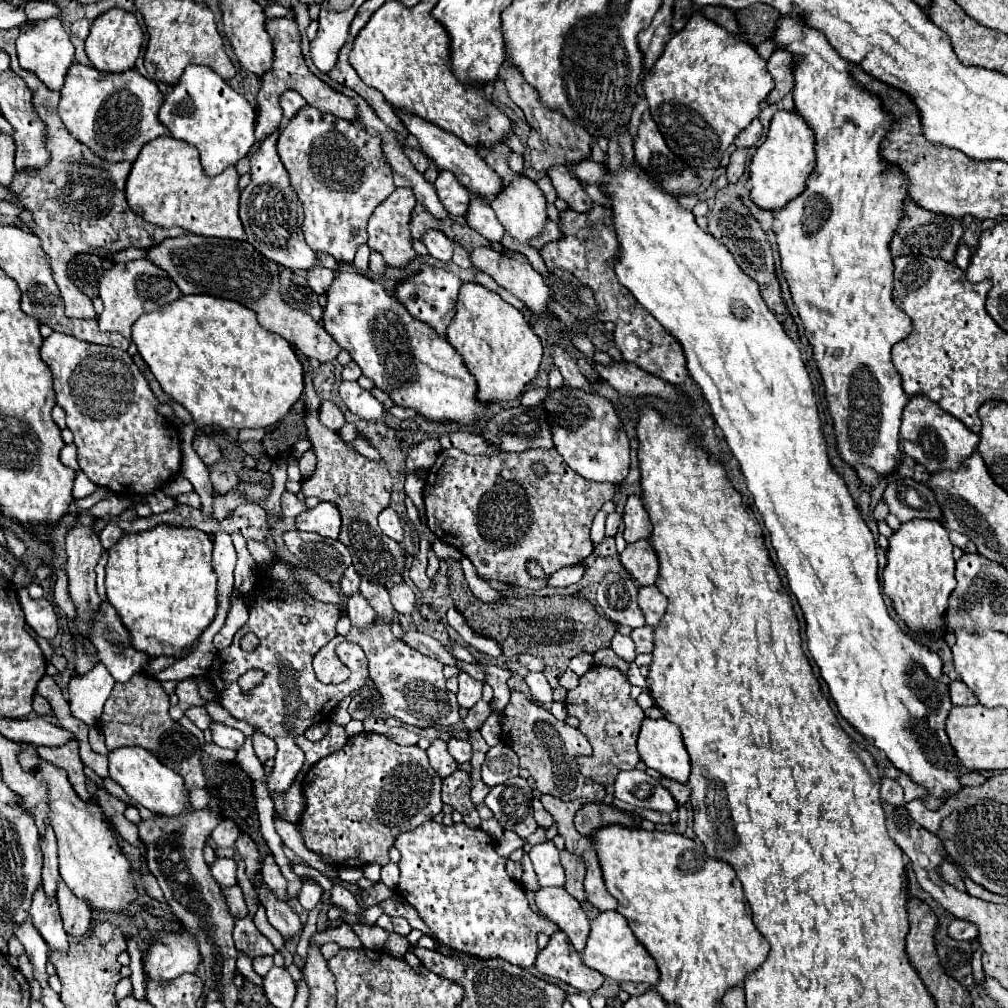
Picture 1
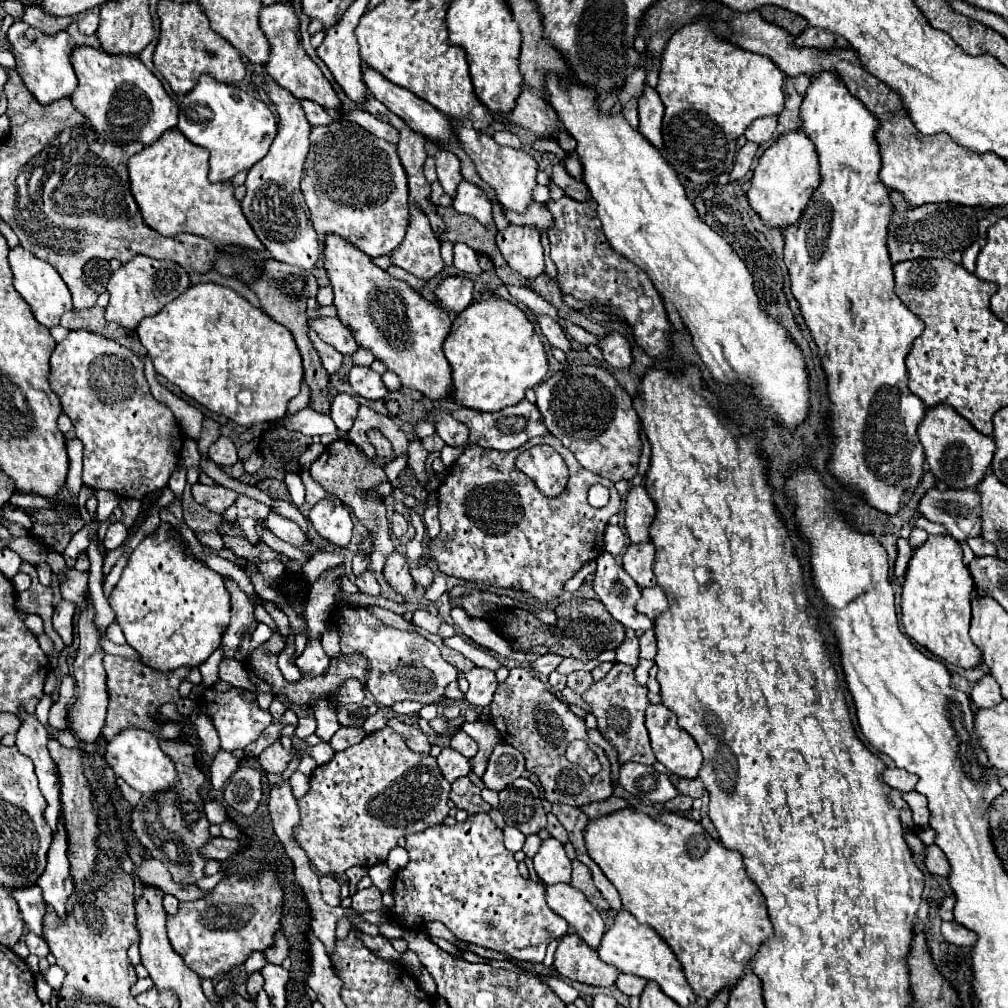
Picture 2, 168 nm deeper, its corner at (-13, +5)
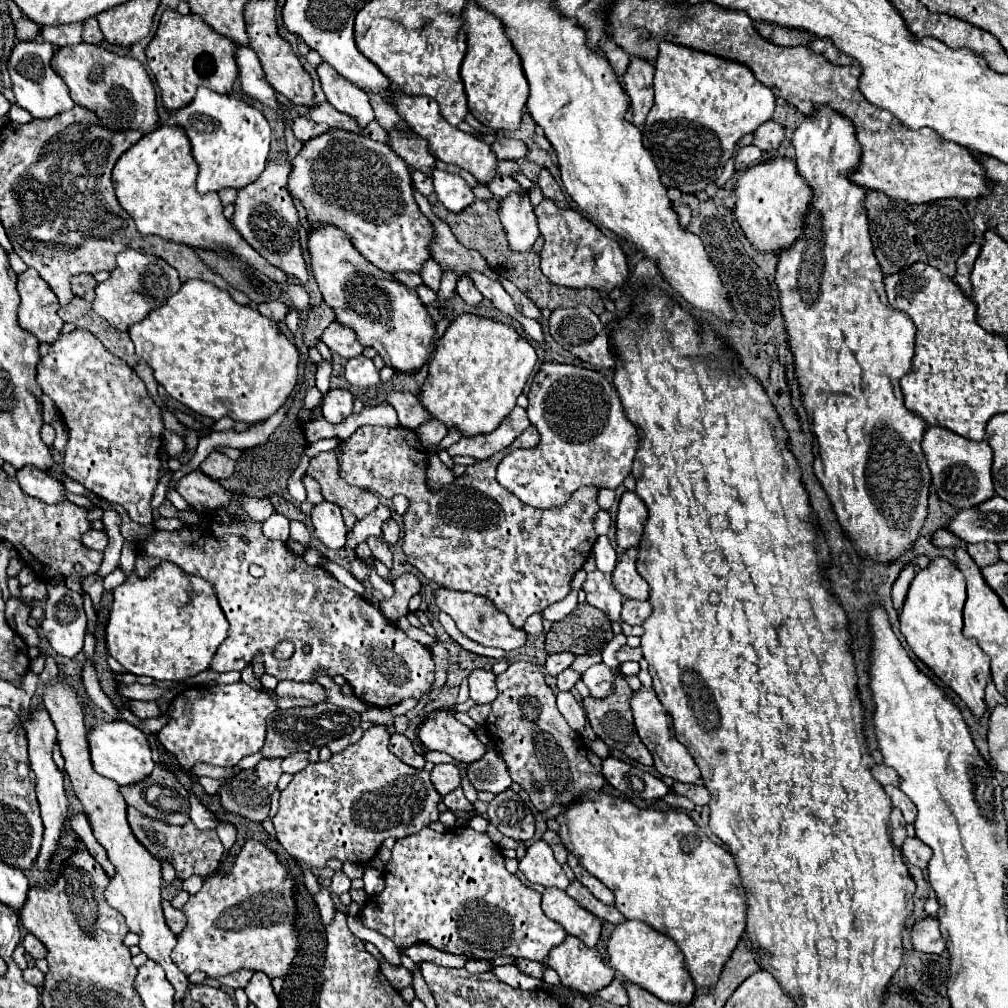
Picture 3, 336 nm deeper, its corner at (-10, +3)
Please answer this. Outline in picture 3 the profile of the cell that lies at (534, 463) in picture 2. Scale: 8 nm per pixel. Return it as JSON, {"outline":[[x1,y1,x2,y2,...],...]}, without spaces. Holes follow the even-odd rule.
{"outline":[[545,362,543,368,535,374,527,396,529,420,541,432,541,444,529,450,513,450,501,460,497,468,497,480,501,486,505,486,529,506,555,508,565,504,569,500,569,494,579,486,617,488,619,484,623,484,623,480,631,474,633,458,639,446,639,434,637,428,625,418,615,386,609,384,609,380,599,370]]}

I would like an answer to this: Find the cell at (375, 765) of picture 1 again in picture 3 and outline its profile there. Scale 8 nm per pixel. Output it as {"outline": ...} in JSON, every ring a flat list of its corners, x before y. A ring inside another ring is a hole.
{"outline":[[373,724,369,730,365,730,357,744,333,754,327,762,313,762,303,772,293,776,291,784,281,792,279,812,273,818,275,836,289,856,301,860,313,870,327,868,327,862,333,858,367,866,377,856,385,838,399,840,419,832,429,822,439,820,437,804,441,798,429,780,429,772,413,770,405,762,397,760,397,756,389,752,389,738,387,726]]}

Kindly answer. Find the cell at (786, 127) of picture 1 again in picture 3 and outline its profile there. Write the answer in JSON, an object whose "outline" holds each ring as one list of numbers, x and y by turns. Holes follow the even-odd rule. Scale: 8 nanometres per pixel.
{"outline":[[779,156,749,168,737,180,735,194,735,218,739,220,745,236,759,252,779,252,783,248,789,248,801,236,803,218,811,204,813,192,809,184,805,184,805,178,799,176,793,158]]}

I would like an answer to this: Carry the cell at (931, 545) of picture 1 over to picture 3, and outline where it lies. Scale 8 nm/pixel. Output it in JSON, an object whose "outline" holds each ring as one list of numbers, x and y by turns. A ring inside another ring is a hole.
{"outline":[[933,558,927,568,919,570,909,586,907,598,903,602,899,622,901,634,915,652,915,656,925,662,947,686,951,686,961,700,979,718,985,712,983,692,991,678,989,658,971,638,963,636,963,606,965,606,965,578,955,568,955,564,945,558]]}

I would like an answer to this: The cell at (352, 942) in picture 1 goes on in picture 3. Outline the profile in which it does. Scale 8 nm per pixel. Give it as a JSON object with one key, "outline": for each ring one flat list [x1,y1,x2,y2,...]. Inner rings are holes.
{"outline":[[385,958,379,962,381,964,381,972,383,972,383,976,393,984,393,986,397,986,397,990,403,990,403,988,407,988,407,986,411,986,411,972,405,968,405,966,393,966,393,964,389,964]]}

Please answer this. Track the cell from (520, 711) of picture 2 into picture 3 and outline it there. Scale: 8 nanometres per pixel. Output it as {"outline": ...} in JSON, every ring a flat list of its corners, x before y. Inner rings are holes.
{"outline":[[531,662,509,664,509,668,497,676,497,690,499,696,491,704,485,728,507,762,513,782,527,790,539,812,553,804,569,806,585,792,599,792,603,788,605,778,591,766,581,736,571,730,563,714,557,710,555,694,545,684,539,666],[535,784,541,784,543,788,537,790]]}

